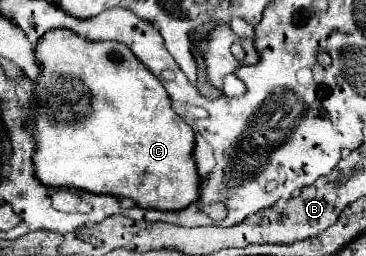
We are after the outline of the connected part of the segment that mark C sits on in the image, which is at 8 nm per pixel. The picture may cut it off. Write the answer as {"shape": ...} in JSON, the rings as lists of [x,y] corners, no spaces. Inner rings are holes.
{"shape":[[[56,28],[38,38],[34,56],[40,64],[40,74],[34,80],[34,86],[38,86],[42,78],[50,78],[50,82],[70,82],[70,86],[78,86],[78,90],[88,90],[92,94],[90,110],[76,122],[34,122],[38,114],[32,114],[26,120],[26,128],[36,144],[36,152],[32,156],[34,176],[42,180],[44,186],[64,186],[86,192],[102,192],[114,198],[130,198],[140,208],[154,210],[180,210],[198,200],[198,174],[192,160],[194,130],[172,110],[162,82],[138,62],[126,44],[90,42],[68,28]]]}

